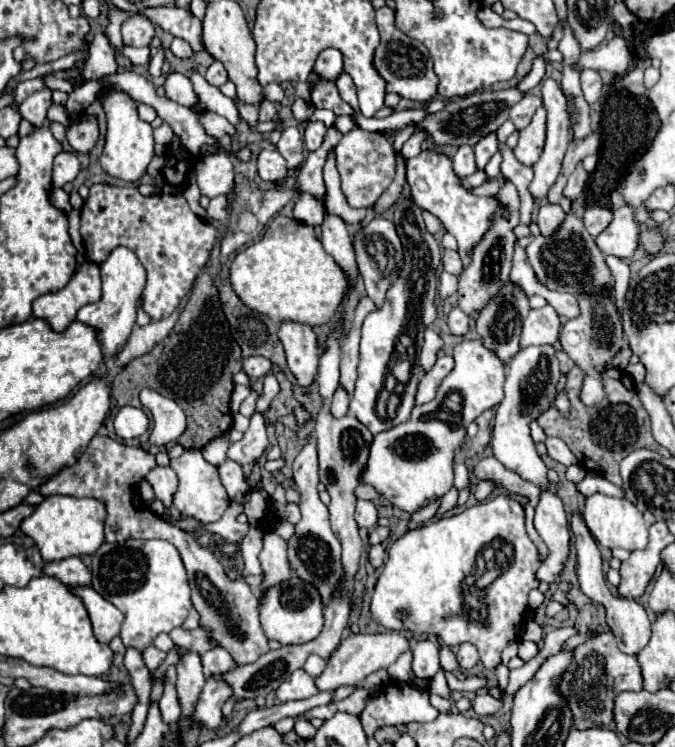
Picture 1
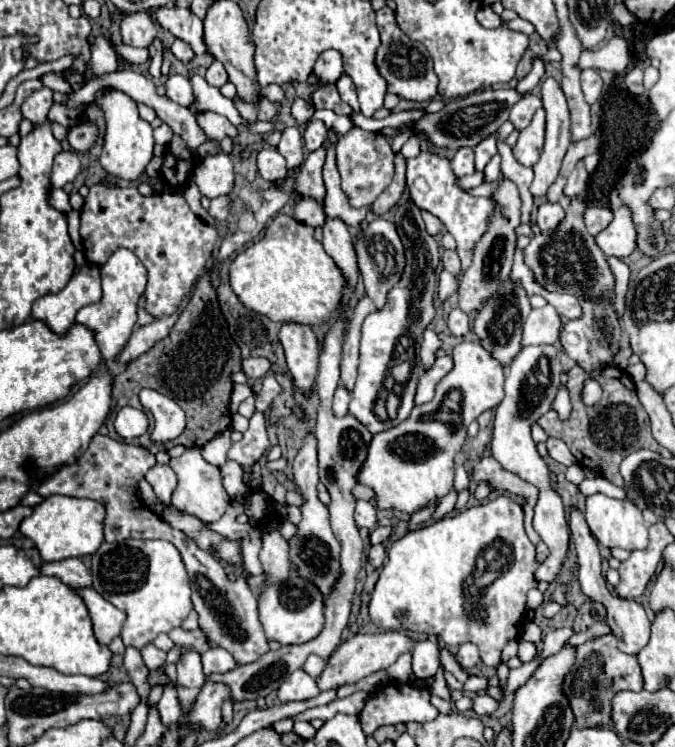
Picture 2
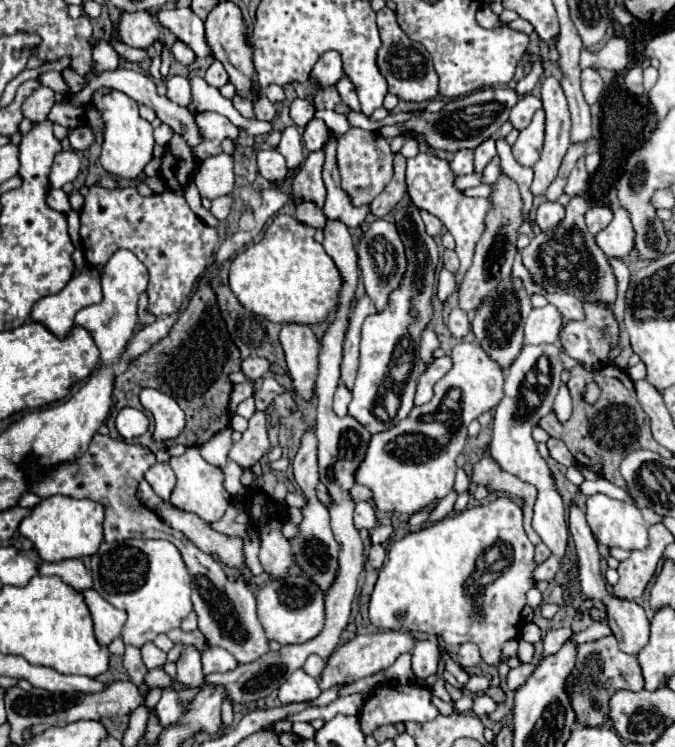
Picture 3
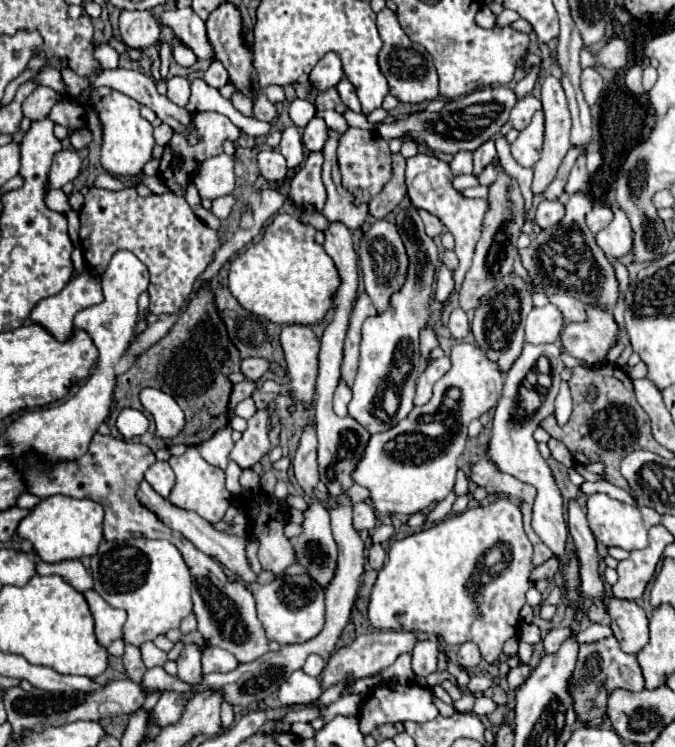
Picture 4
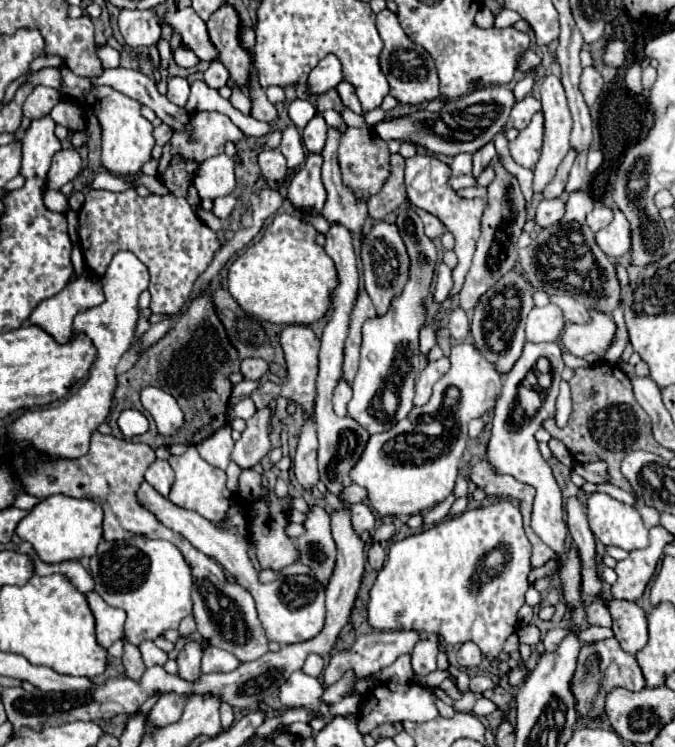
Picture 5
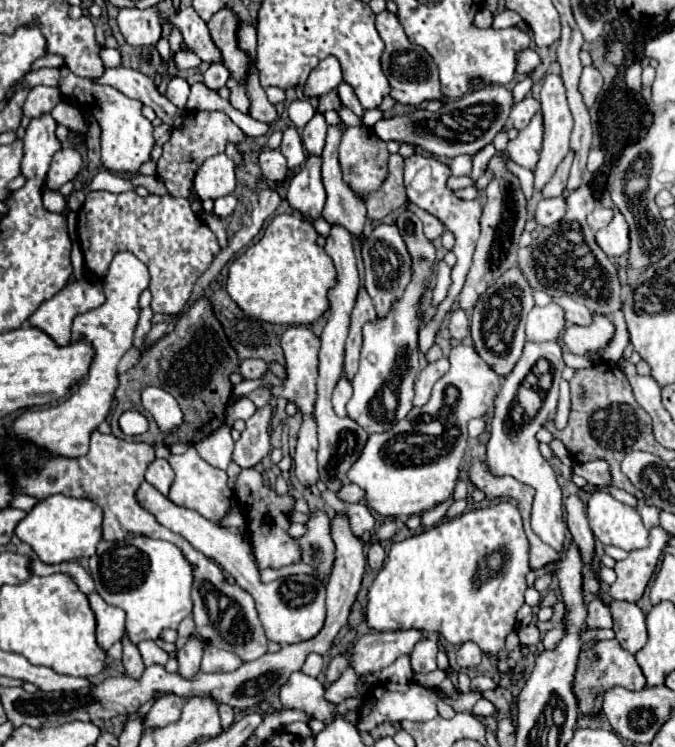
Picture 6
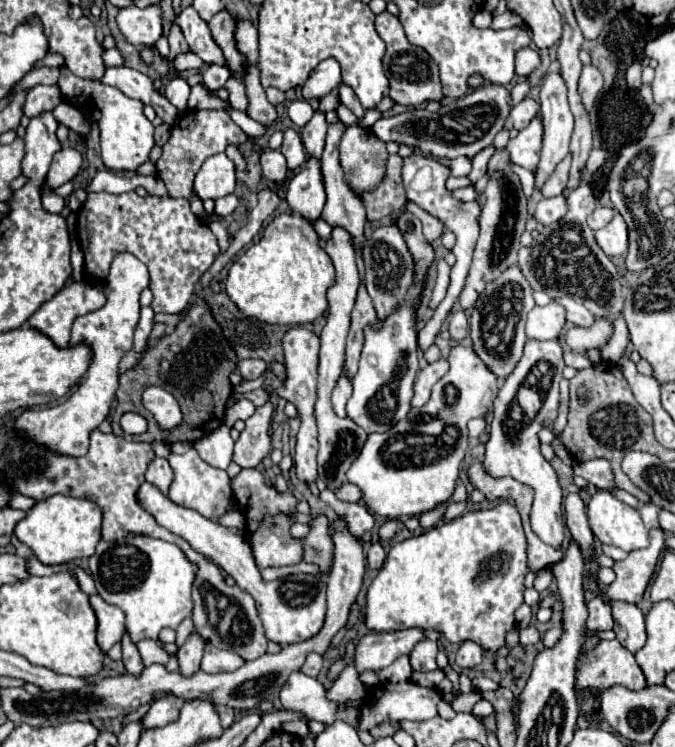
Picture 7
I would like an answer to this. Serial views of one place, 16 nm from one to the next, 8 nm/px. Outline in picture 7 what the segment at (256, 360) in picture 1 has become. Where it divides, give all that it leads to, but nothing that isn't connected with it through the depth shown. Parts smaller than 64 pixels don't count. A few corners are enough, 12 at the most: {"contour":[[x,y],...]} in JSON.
{"contour":[[240,360],[238,372],[244,380],[254,380],[264,370],[264,360]]}

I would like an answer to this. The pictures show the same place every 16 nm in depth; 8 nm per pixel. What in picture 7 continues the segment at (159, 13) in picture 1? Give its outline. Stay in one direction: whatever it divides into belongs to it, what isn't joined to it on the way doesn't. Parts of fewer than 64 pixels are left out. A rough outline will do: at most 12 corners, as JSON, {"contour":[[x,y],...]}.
{"contour":[[192,6],[178,24],[194,54],[206,64],[226,66],[208,24]]}

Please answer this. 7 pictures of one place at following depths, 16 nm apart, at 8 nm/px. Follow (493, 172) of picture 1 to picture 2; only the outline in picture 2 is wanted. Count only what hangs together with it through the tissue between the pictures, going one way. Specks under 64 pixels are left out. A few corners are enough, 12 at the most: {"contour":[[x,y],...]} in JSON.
{"contour":[[496,154],[484,168],[484,182],[500,178],[500,156]]}

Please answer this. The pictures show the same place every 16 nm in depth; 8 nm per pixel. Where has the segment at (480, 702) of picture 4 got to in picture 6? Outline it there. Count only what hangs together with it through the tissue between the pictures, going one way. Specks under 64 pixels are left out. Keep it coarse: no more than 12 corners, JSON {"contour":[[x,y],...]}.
{"contour":[[486,698],[476,702],[474,716],[494,714],[494,704]]}

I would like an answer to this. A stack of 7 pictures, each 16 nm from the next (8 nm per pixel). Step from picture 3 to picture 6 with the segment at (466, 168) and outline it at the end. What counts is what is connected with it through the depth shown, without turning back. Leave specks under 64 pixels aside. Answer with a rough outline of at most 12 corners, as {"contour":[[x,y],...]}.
{"contour":[[458,156],[450,164],[452,176],[468,176],[470,156]]}

